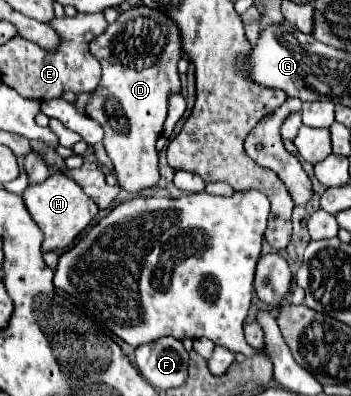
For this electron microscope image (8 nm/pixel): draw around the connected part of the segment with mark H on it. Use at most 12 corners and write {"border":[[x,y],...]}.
{"border":[[65,174],[29,186],[23,200],[45,236],[67,252],[99,212]]}

